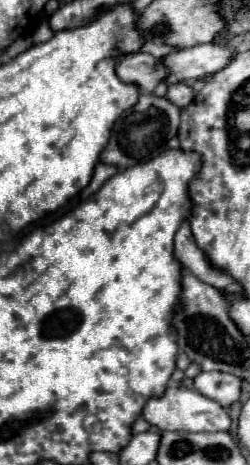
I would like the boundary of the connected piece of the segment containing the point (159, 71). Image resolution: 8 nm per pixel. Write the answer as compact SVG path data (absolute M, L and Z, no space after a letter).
M126 53L120 63L116 63L116 75L124 83L134 83L142 91L152 93L154 87L166 77L166 69L148 53Z

